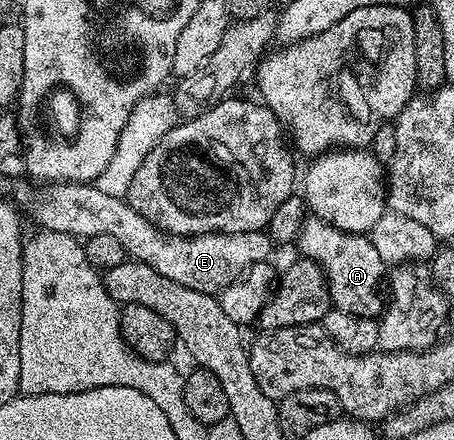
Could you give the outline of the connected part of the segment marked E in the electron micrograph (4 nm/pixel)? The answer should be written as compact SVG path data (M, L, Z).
M60 181L44 184L40 189L43 190L33 194L27 201L27 209L31 212L32 219L39 224L37 226L40 230L63 232L78 239L86 239L93 235L113 235L131 261L145 263L153 267L153 271L157 271L159 278L168 277L173 279L173 283L181 283L181 287L193 287L193 291L219 295L255 263L268 260L271 257L271 249L273 250L270 236L262 229L240 233L202 233L196 237L173 237L169 233L162 233L156 225L146 221L127 200L105 195L105 191L101 191L93 183Z

